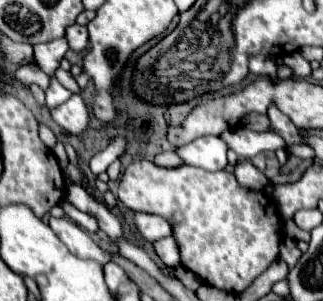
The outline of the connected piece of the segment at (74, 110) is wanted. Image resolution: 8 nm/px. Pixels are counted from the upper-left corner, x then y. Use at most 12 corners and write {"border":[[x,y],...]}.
{"border":[[78,94],[58,106],[54,122],[72,136],[82,136],[92,120]]}

